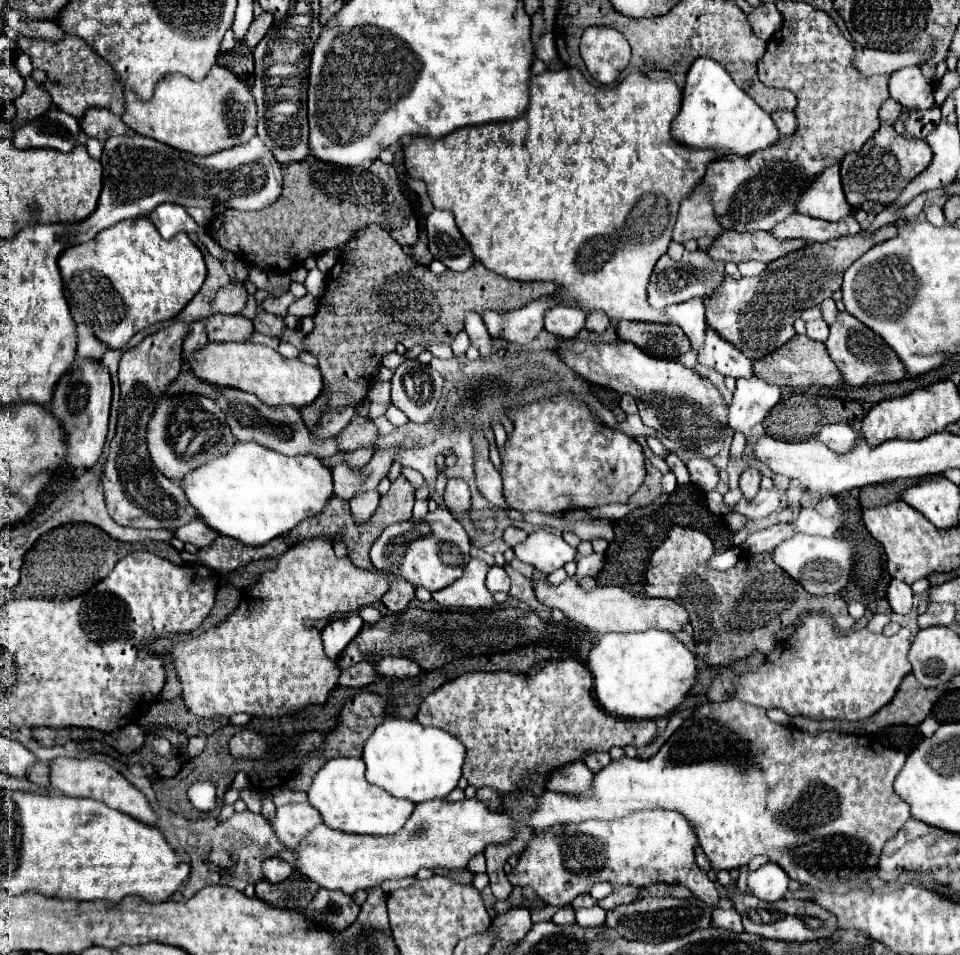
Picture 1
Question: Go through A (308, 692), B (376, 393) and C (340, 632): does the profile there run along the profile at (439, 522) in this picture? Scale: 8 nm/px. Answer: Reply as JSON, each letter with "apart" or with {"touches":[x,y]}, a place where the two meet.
{"A":{"touches":[382,572]},"B":"apart","C":"apart"}

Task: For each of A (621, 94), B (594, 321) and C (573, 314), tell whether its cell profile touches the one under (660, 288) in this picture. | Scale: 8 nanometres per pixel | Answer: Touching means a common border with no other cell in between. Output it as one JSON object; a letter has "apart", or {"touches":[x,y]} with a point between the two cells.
{"A":{"touches":[647,285]},"B":"apart","C":"apart"}

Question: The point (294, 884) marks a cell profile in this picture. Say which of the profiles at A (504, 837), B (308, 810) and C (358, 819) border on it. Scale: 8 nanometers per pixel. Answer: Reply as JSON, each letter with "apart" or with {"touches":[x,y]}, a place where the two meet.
{"A":{"touches":[308,877]},"B":"apart","C":"apart"}

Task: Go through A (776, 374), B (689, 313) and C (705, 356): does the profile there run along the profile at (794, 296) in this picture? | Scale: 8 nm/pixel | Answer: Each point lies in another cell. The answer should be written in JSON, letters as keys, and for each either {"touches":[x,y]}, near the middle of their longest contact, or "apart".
{"A":{"touches":[775,348]},"B":{"touches":[704,312]},"C":{"touches":[729,342]}}

